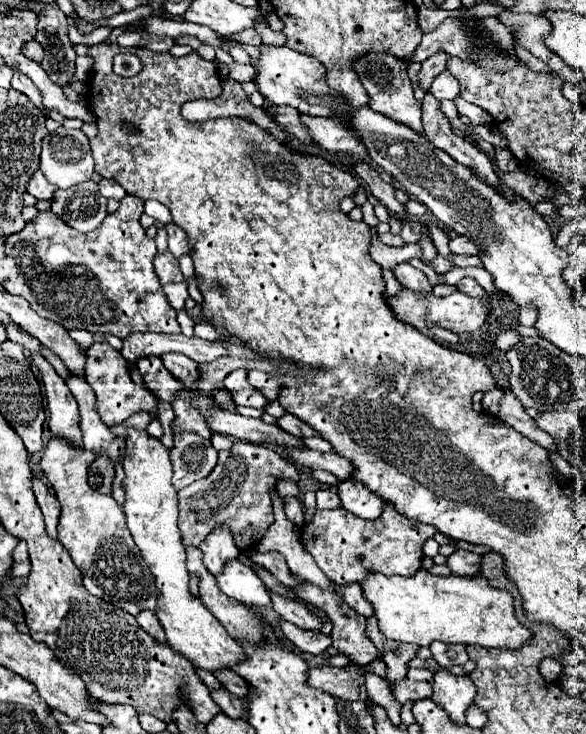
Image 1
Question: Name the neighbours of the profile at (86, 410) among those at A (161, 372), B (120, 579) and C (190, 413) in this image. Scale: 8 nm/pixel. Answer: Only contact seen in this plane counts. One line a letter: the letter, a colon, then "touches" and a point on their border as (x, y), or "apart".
A: apart
B: touches (91, 450)
C: apart

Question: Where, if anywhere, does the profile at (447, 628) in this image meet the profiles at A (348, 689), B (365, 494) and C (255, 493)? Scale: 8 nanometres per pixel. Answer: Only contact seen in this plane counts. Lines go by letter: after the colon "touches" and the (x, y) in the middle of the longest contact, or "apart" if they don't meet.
A: apart
B: apart
C: apart

